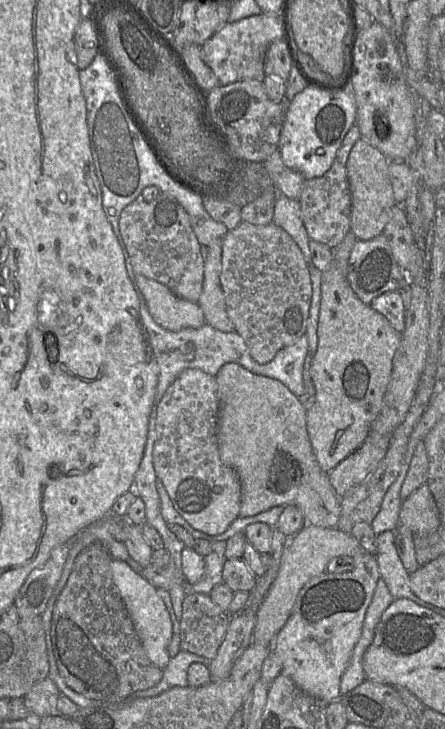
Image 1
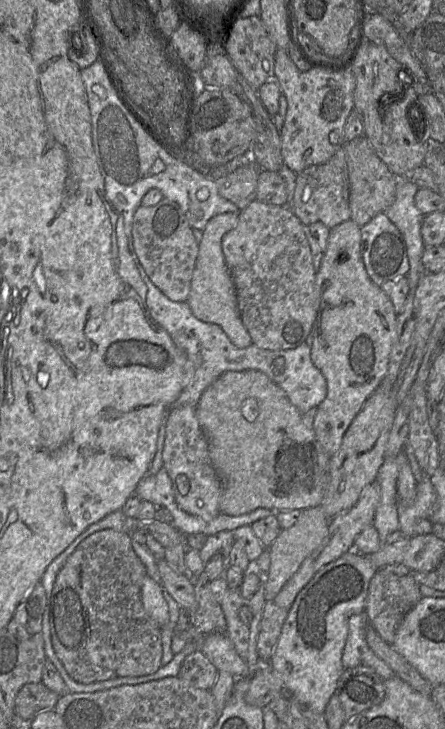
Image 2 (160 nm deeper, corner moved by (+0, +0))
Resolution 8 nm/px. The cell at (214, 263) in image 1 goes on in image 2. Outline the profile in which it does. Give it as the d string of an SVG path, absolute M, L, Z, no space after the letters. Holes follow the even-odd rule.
M239 213L217 214L207 222L202 231L202 240L199 243L190 293L186 302L195 317L203 322L219 325L227 334L230 341L237 348L242 349L250 346L252 340L242 322L237 304L235 285L222 251L222 238L226 233L236 227L238 214Z

